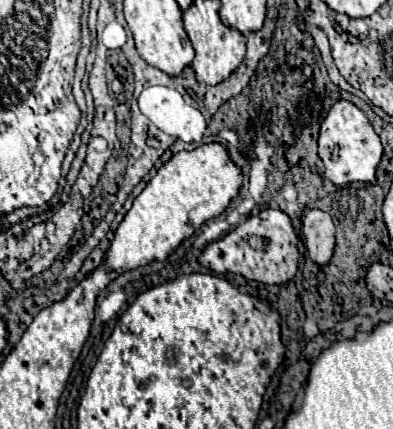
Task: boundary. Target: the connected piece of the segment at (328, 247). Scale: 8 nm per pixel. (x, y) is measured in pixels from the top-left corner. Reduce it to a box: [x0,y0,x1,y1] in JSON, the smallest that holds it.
[302,210,334,266]

